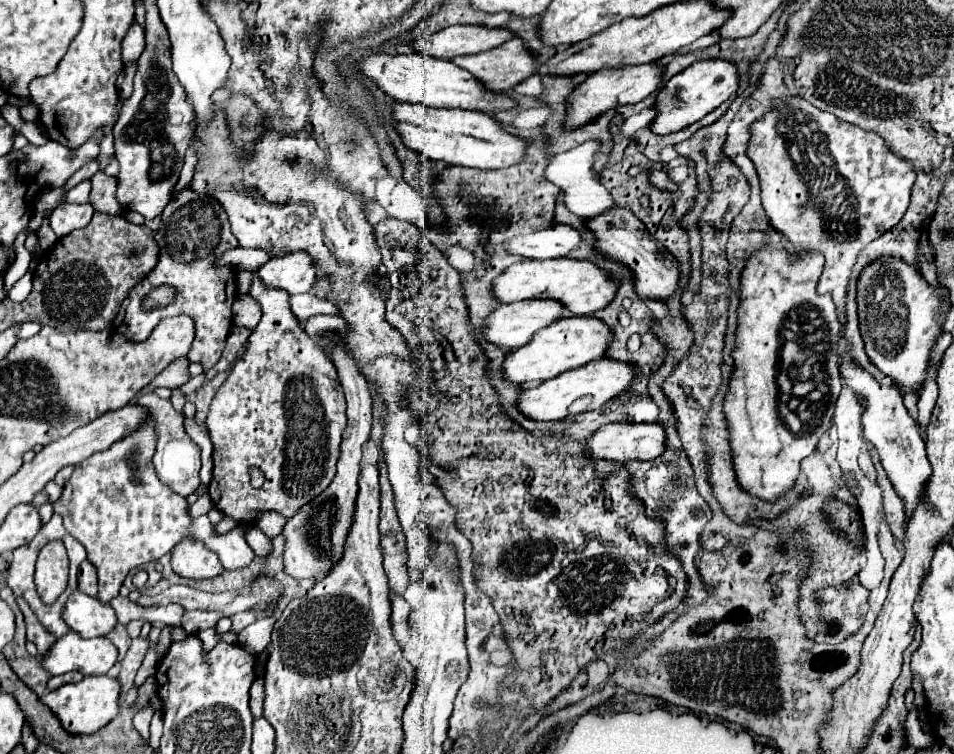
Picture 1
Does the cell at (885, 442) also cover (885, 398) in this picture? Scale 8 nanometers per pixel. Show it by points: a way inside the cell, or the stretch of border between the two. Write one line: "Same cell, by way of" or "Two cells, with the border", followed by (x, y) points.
Same cell, by way of (883, 441), (877, 421)

